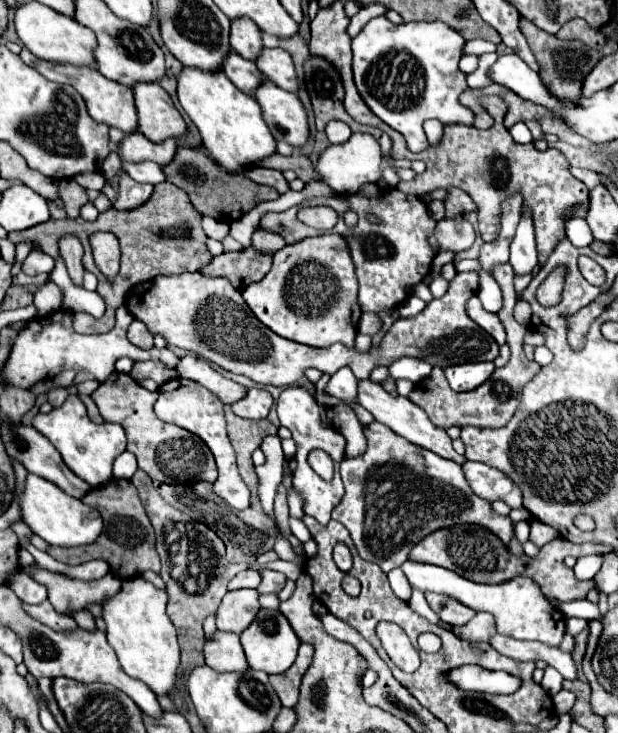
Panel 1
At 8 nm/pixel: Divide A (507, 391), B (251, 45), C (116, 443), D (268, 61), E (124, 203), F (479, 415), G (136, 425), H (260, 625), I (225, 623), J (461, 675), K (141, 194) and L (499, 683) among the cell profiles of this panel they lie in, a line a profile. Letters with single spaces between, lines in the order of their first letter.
A F
B
C
D
E K
G
H
I
J L

